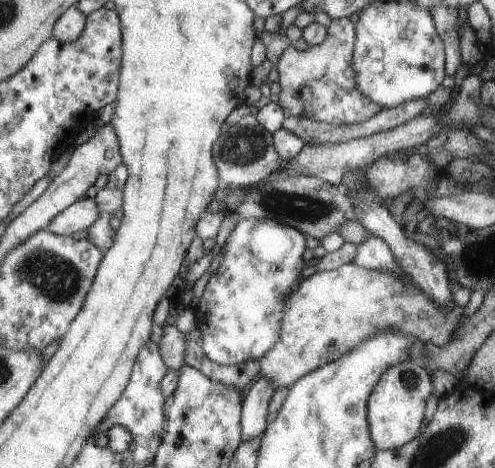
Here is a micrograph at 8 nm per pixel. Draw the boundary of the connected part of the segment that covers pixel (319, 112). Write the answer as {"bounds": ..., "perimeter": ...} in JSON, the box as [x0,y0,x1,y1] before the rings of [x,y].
{"bounds":[275,18,383,125],"perimeter":[[[333,18],[321,43],[304,50],[289,45],[283,50],[275,68],[280,85],[278,104],[285,118],[301,116],[326,124],[349,125],[364,122],[381,111],[383,107],[364,96],[355,85],[353,51],[356,37],[349,18]]]}

